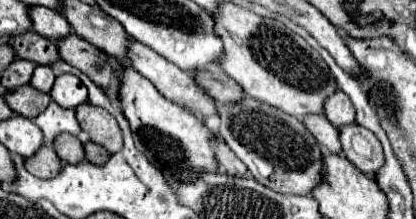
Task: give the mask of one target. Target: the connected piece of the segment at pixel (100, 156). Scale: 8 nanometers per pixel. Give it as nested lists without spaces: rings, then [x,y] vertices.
[[[88,141],[88,143],[84,145],[84,153],[86,153],[86,159],[88,159],[90,163],[94,163],[94,165],[102,165],[102,163],[110,157],[110,153],[108,153],[102,145],[96,145],[96,143],[92,143],[92,141]]]

